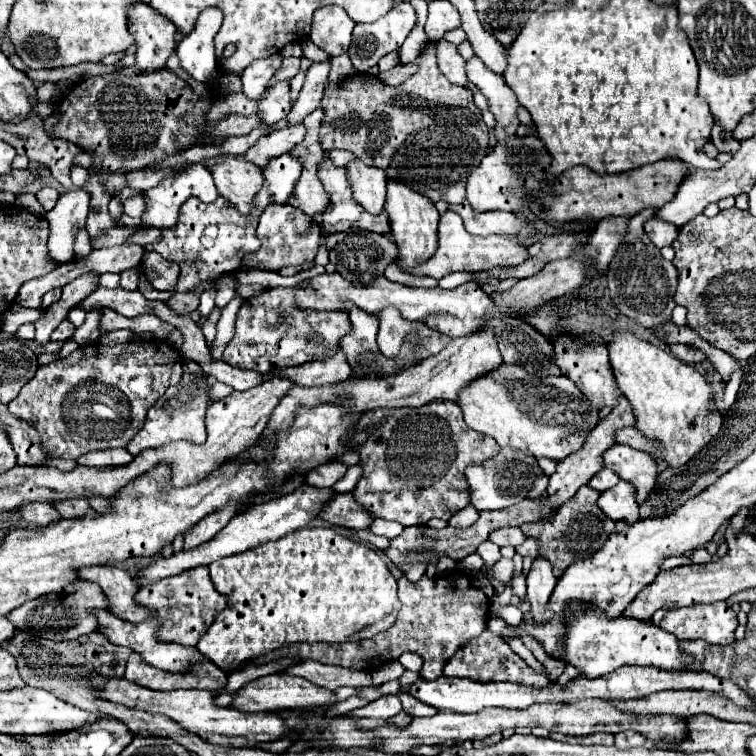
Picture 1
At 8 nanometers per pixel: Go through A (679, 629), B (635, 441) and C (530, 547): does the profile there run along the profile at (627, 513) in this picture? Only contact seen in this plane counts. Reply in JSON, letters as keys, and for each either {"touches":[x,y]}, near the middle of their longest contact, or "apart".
{"A":"apart","B":"apart","C":"apart"}

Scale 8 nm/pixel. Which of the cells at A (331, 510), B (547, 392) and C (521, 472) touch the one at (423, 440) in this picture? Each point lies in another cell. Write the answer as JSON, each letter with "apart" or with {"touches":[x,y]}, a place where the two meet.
{"A":{"touches":[361,505]},"B":{"touches":[476,429]},"C":{"touches":[472,465]}}

